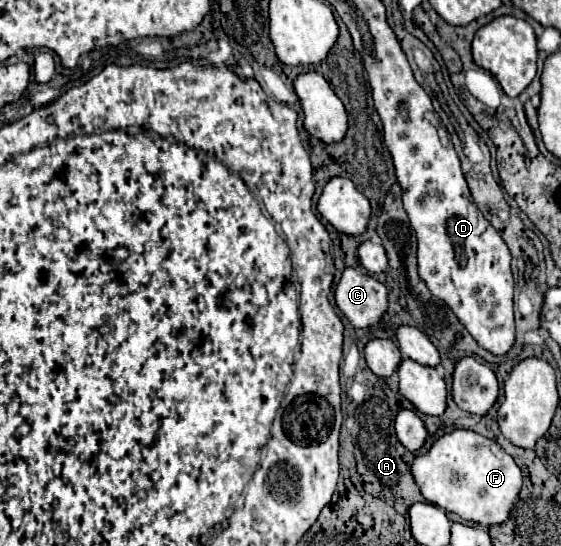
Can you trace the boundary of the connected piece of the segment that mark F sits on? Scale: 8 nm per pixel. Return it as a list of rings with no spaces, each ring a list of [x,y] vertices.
[[[473,430],[443,434],[429,452],[415,456],[411,474],[427,502],[481,526],[505,522],[521,490],[521,470],[515,460],[497,442]]]

